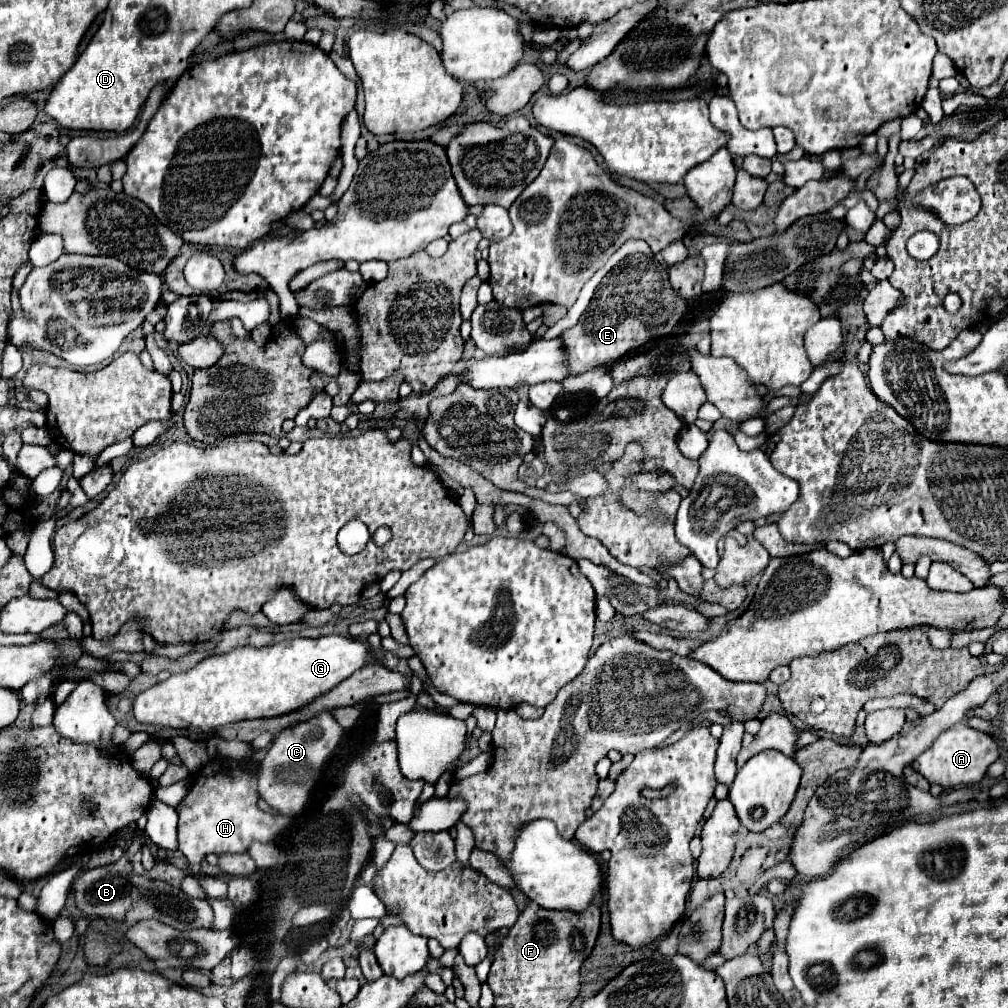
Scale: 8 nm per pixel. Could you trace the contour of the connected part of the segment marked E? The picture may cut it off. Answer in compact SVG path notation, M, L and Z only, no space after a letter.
M633 253L625 257L603 277L579 323L559 337L569 357L569 375L581 375L595 367L609 365L633 349L671 335L685 311L687 301L671 289L667 271L655 255Z

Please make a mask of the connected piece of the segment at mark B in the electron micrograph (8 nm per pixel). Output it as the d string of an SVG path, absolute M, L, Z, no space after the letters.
M123 857L117 863L81 871L73 881L73 895L79 911L87 917L107 917L127 921L129 925L141 919L157 919L175 929L199 929L213 923L213 909L207 899L193 899L165 881L139 875L133 871L129 859L123 861Z

